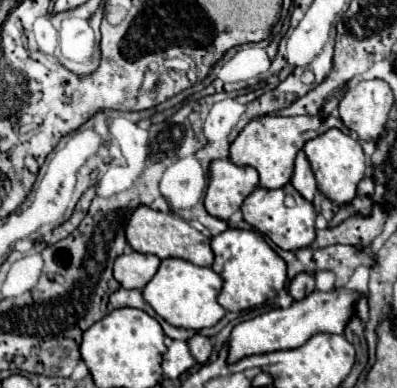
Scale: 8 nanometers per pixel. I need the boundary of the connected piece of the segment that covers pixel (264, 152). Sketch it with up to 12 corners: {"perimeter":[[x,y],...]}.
{"perimeter":[[260,116],[230,146],[236,166],[252,166],[262,188],[290,182],[302,142],[336,116]]}

